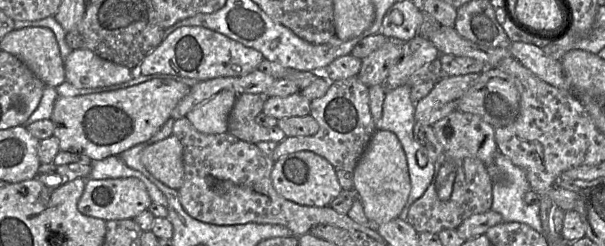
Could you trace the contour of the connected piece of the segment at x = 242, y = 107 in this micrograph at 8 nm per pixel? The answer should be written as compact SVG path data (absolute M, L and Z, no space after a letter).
M265 94L239 95L228 117L228 132L253 144L283 141L287 136L278 126L264 127L256 122L256 117L263 113L265 101Z

